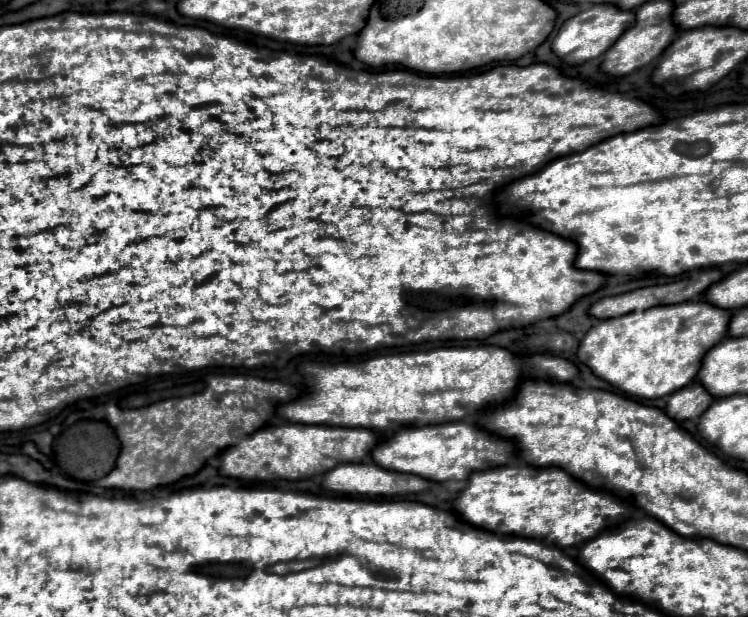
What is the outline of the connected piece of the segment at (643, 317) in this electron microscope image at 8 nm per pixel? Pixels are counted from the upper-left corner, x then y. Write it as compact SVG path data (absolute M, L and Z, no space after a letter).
M706 300L654 306L596 322L580 342L578 358L612 386L632 396L656 400L696 380L708 350L726 338L730 320L730 310Z

